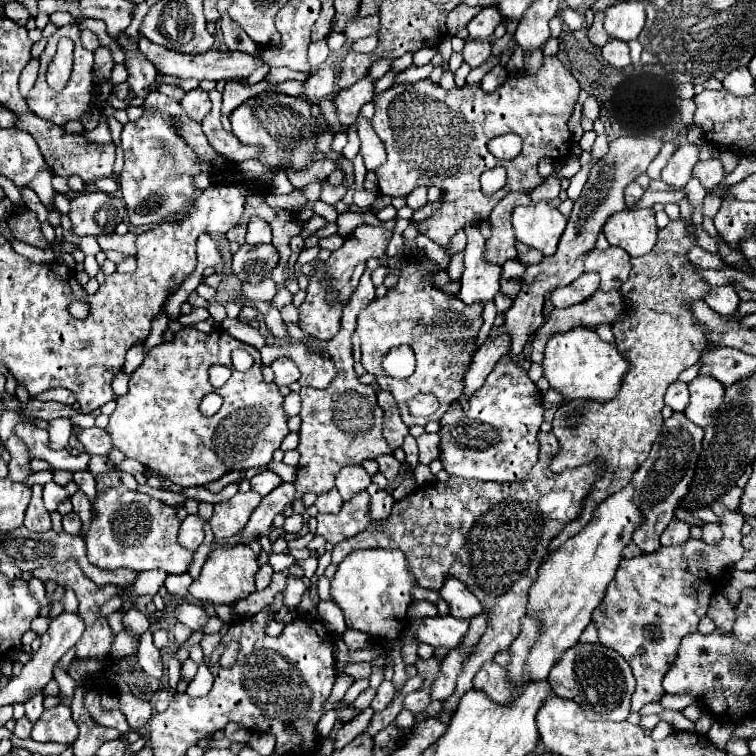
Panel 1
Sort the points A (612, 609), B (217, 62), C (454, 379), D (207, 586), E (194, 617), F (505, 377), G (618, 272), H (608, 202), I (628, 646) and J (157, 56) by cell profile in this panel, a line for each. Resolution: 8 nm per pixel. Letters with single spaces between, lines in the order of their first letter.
A I
B J
C
D
E
F
G
H

